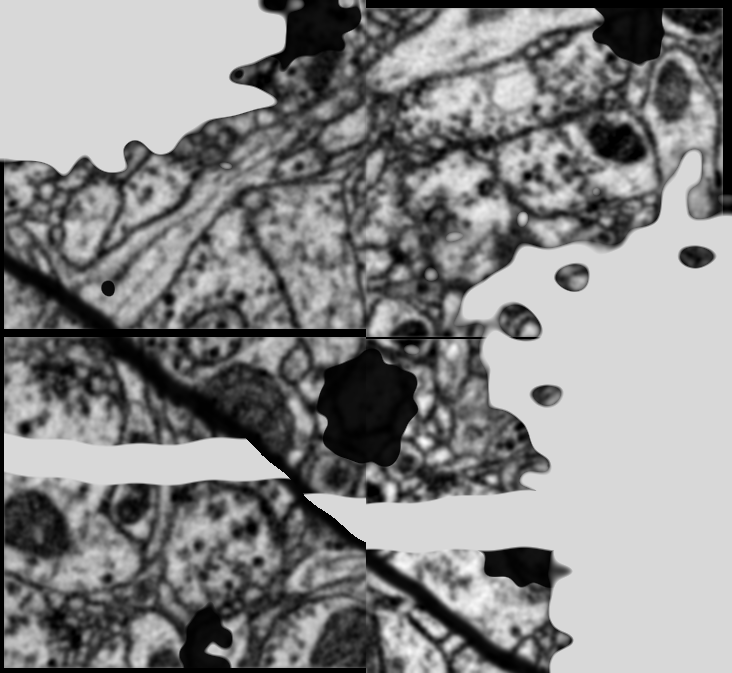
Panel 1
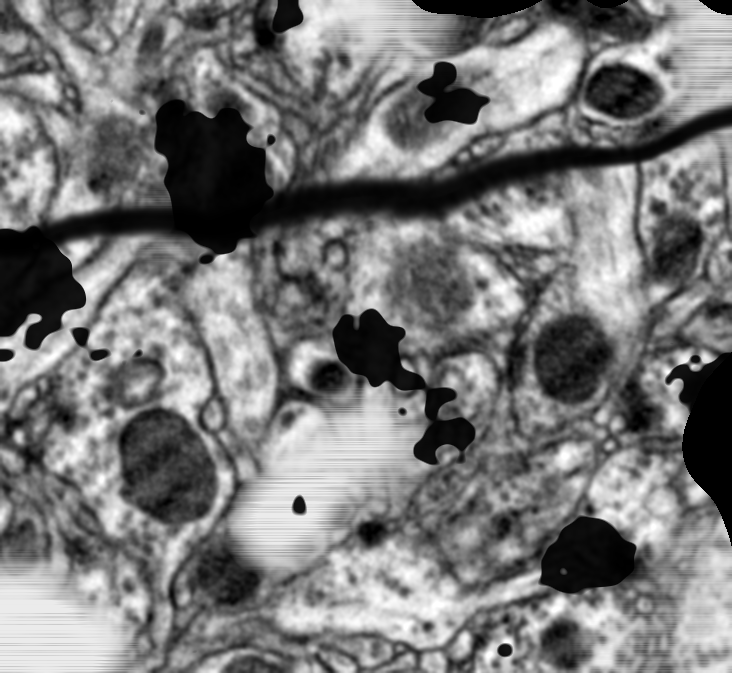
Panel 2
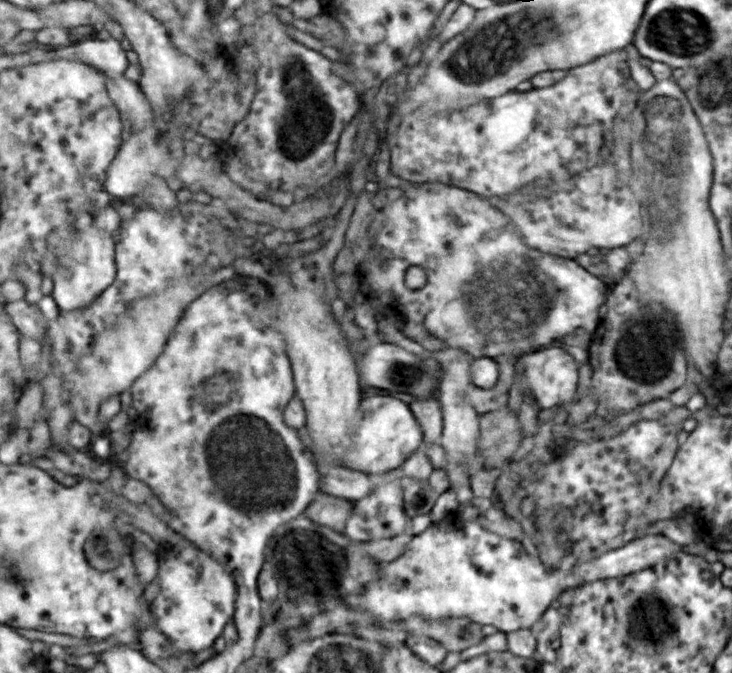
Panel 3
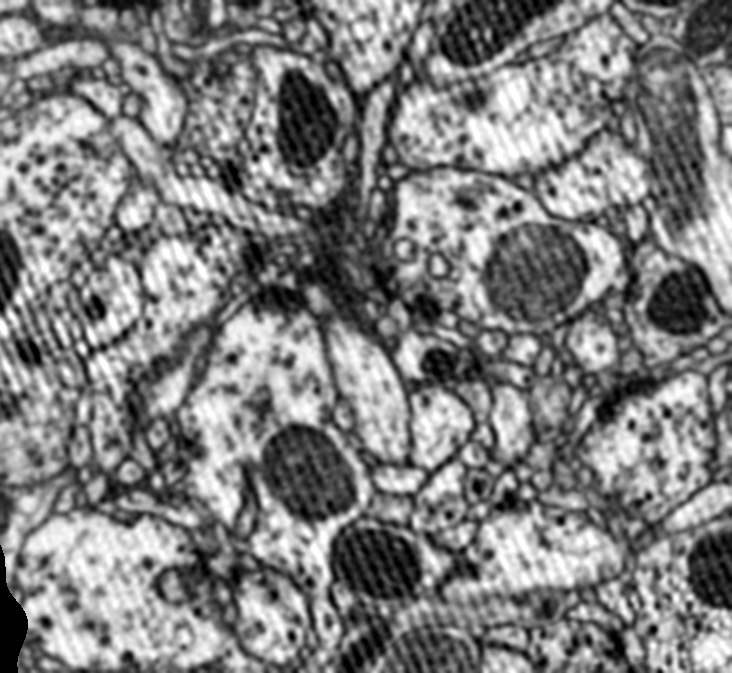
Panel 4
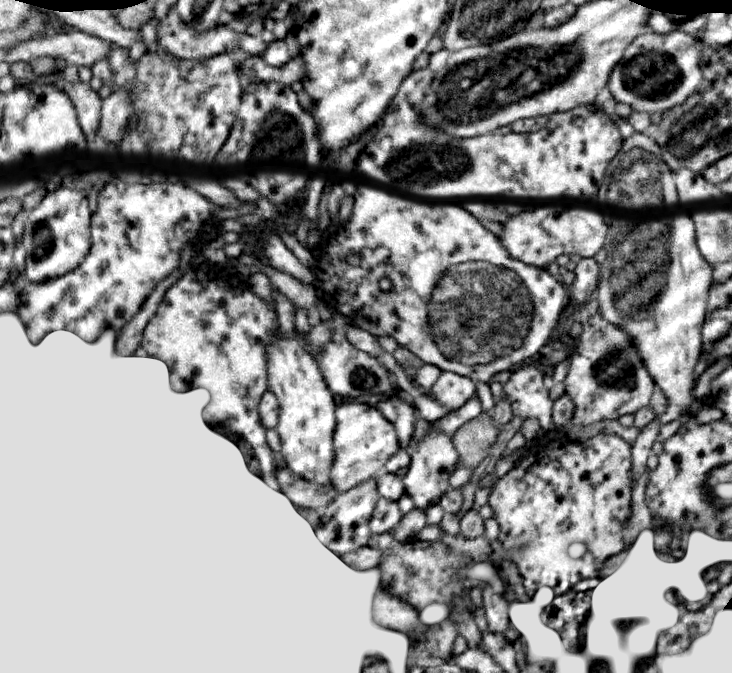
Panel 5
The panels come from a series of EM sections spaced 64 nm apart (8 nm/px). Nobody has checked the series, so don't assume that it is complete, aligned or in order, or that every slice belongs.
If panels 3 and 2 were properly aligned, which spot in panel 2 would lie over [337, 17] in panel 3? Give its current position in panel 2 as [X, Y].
[275, 54]

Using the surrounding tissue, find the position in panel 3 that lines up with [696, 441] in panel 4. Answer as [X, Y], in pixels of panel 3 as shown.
[640, 491]

